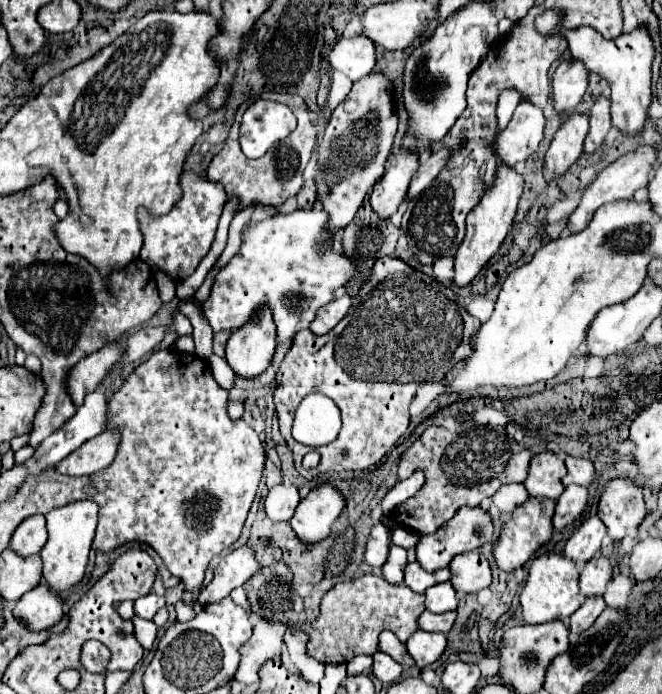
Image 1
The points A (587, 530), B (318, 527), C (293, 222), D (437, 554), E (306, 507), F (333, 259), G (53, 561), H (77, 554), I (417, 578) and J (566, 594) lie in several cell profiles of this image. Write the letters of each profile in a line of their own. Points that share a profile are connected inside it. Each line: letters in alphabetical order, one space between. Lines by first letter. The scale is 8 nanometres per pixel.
A
B E
C F
D
G H
I
J

